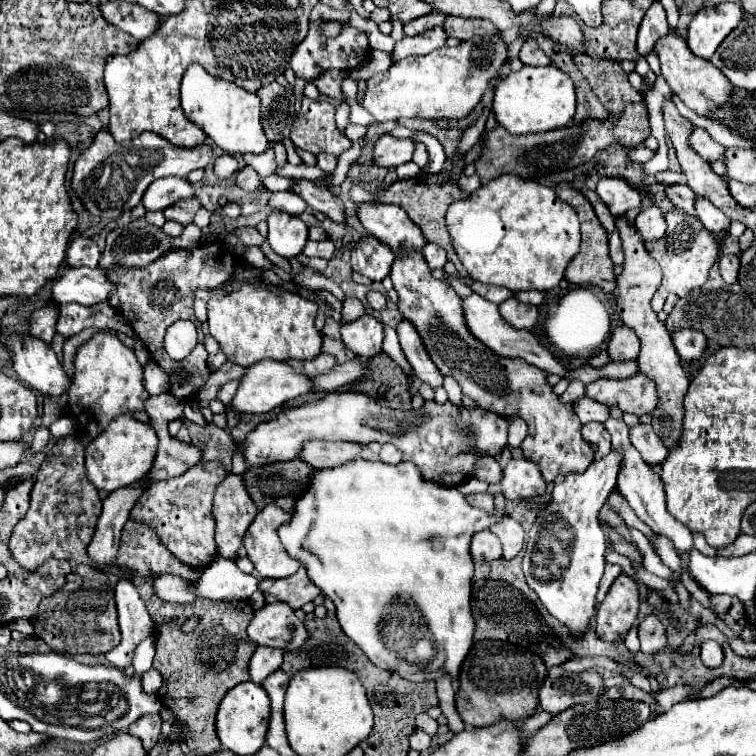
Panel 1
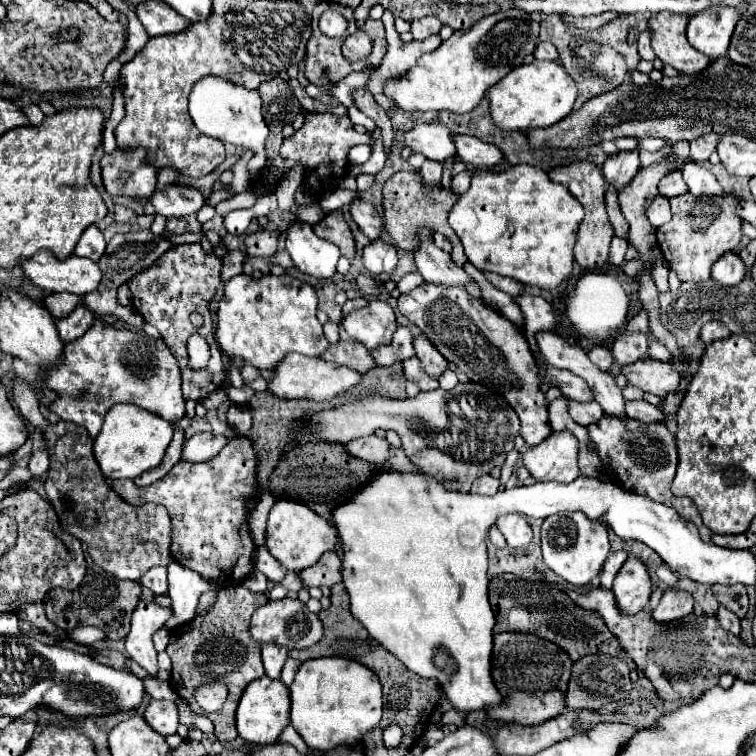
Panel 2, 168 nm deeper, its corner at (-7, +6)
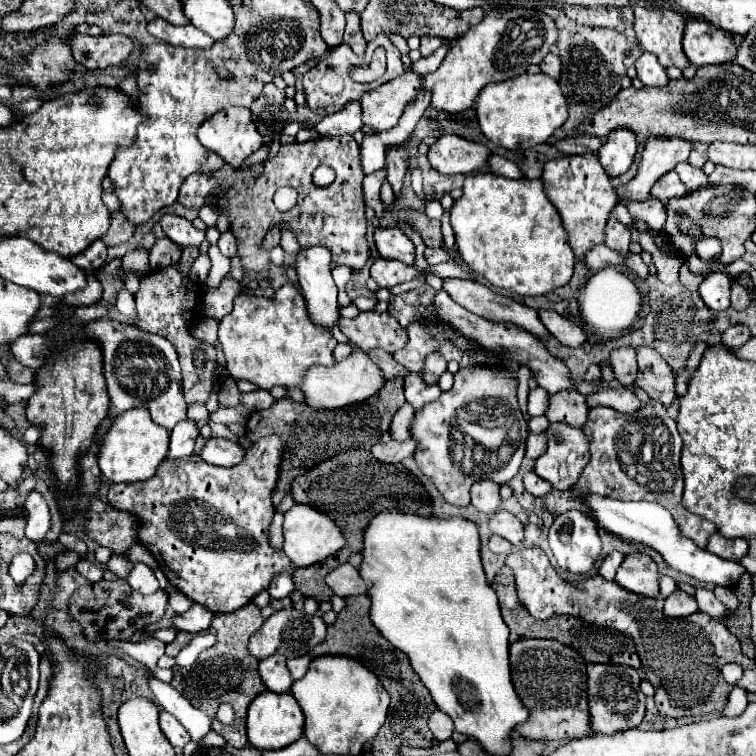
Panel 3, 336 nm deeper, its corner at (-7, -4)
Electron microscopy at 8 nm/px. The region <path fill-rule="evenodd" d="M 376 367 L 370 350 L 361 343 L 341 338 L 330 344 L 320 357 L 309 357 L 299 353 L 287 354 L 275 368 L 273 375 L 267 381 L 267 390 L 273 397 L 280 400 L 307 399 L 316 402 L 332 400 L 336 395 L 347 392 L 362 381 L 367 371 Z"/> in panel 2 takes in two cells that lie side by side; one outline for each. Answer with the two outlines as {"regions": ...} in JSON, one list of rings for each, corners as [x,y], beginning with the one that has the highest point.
{"regions":[[[[341,338],[340,341],[330,344],[328,349],[320,355],[320,359],[354,369],[361,374],[376,367],[375,360],[371,357],[367,346],[347,338]]],[[[294,352],[287,354],[272,371],[273,375],[267,381],[266,391],[269,391],[273,397],[280,400],[307,399],[316,402],[332,400],[336,395],[347,392],[358,385],[364,376],[354,369],[332,364],[320,357],[309,357]]]]}

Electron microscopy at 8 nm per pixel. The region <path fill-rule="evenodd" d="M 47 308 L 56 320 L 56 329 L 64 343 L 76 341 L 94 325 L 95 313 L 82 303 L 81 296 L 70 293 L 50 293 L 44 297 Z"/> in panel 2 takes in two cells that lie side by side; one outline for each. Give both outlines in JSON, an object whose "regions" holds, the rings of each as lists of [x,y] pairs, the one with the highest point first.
{"regions":[[[[50,293],[44,297],[44,308],[47,308],[54,320],[65,317],[82,302],[81,296],[74,296],[70,293]]],[[[79,302],[69,315],[56,320],[59,337],[62,337],[64,343],[76,341],[94,325],[96,317],[91,309]]]]}

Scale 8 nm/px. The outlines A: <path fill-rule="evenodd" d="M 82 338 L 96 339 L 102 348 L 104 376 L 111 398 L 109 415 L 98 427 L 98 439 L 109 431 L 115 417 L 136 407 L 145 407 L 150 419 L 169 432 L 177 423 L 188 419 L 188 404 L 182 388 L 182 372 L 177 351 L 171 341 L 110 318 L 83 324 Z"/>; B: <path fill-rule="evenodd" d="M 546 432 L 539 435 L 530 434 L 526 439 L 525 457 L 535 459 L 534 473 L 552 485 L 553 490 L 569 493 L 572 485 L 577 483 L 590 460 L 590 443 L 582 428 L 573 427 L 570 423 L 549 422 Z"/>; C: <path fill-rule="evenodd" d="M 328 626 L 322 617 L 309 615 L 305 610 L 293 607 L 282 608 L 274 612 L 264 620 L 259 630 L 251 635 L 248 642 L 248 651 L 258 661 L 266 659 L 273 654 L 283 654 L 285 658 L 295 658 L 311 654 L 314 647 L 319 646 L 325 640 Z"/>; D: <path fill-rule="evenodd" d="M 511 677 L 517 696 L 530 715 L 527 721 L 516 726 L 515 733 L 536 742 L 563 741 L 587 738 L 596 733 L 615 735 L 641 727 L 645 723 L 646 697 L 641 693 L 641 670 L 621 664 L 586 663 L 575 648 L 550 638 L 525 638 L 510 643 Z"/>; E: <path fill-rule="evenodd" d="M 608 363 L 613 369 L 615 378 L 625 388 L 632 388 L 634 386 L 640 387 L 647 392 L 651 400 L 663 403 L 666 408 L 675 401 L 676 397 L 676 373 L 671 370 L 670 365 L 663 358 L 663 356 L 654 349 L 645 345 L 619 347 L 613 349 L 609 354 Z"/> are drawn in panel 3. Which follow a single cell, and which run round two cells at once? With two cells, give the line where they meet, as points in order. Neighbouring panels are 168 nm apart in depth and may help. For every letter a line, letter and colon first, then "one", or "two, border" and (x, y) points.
A: one
B: two, border (546, 432), (546, 448), (535, 459)
C: one
D: two, border (587, 663), (585, 667), (587, 699), (589, 701), (590, 724), (593, 732)
E: two, border (635, 348), (637, 371), (634, 385)

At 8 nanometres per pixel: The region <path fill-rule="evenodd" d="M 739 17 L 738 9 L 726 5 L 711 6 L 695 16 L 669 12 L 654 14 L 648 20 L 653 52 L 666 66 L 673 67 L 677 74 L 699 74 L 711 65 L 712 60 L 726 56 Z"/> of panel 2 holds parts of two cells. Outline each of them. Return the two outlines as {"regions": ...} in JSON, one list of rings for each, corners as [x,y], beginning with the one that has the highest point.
{"regions":[[[[714,5],[690,16],[686,28],[689,44],[712,60],[726,56],[740,11],[726,5]]],[[[662,12],[648,20],[655,56],[680,75],[699,74],[712,62],[712,57],[707,57],[689,44],[686,36],[689,19],[690,16]]]]}

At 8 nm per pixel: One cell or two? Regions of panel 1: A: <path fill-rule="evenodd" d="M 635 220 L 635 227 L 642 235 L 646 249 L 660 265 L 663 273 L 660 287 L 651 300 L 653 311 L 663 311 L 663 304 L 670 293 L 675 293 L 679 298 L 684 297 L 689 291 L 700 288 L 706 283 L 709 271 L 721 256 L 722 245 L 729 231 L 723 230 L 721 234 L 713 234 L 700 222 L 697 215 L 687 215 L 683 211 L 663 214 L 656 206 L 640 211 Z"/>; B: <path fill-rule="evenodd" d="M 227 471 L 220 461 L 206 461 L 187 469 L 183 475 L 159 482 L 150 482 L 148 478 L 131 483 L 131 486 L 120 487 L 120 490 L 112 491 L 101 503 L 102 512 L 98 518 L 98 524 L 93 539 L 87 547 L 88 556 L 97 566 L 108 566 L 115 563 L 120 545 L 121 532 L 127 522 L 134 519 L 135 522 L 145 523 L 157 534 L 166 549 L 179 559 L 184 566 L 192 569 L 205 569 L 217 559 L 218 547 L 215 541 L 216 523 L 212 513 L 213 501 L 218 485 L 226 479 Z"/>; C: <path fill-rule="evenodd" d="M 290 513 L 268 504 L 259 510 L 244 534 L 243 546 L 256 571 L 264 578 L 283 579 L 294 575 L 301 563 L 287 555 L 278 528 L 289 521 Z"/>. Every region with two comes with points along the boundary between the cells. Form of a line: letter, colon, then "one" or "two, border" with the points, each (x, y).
A: two, border (665, 214), (666, 227), (663, 236), (645, 242)
B: two, border (150, 482), (131, 508), (131, 518)
C: one

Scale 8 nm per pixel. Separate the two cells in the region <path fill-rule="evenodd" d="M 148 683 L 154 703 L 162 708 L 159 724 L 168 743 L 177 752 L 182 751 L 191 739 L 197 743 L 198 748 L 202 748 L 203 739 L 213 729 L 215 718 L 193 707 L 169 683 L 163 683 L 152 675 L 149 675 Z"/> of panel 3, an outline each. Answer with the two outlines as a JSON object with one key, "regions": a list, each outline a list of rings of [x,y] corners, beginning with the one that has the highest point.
{"regions":[[[[149,675],[149,688],[152,691],[154,703],[160,706],[162,710],[171,713],[179,723],[187,729],[191,739],[197,743],[198,748],[202,748],[205,735],[213,729],[213,721],[201,709],[193,707],[181,693],[173,689],[169,683],[157,680],[156,677]]],[[[162,710],[159,716],[159,724],[168,743],[171,743],[177,752],[182,751],[189,741],[191,741],[187,729],[171,713]]]]}

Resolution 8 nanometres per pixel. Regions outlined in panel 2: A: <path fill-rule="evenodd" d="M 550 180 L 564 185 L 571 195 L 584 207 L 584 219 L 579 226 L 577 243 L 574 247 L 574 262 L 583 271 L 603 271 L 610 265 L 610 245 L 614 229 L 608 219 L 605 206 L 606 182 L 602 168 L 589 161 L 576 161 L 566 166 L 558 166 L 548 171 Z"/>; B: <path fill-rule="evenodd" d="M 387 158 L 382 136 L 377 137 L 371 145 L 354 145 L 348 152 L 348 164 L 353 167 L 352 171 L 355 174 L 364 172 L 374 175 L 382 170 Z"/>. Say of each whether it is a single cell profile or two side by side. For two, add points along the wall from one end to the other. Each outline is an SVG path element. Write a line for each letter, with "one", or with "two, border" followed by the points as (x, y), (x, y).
A: one
B: two, border (371, 145), (371, 152), (366, 161), (353, 167)

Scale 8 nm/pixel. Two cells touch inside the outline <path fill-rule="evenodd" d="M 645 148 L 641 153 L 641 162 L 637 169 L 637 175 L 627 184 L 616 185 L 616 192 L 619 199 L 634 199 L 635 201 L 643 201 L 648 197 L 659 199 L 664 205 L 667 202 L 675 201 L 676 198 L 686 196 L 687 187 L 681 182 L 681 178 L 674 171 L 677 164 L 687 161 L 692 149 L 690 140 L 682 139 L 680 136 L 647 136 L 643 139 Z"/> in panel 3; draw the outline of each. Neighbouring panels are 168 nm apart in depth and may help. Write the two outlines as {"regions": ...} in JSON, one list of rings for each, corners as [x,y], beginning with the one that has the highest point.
{"regions":[[[[647,136],[643,142],[645,148],[641,153],[637,175],[623,186],[616,185],[616,192],[621,200],[648,199],[656,180],[674,170],[677,164],[687,161],[692,149],[692,142],[680,136]]],[[[674,170],[663,175],[659,180],[656,180],[655,185],[651,188],[650,196],[659,199],[664,205],[667,202],[675,201],[676,198],[686,196],[687,187],[681,182],[681,178]]]]}

